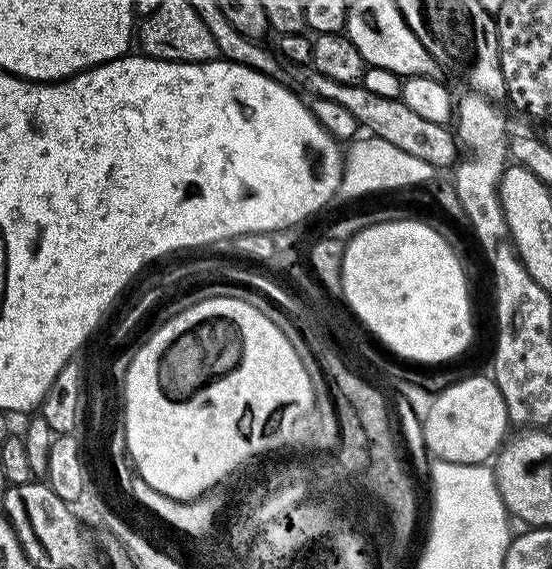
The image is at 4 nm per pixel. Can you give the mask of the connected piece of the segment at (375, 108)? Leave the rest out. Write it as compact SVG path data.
M280 57L279 67L283 67L283 75L279 76L278 81L295 86L298 90L307 91L310 89L310 94L318 98L337 101L349 113L353 113L354 119L359 122L365 131L366 129L369 130L366 132L369 132L374 138L385 140L391 145L397 146L397 149L425 161L430 167L451 169L454 168L460 158L461 147L453 134L452 128L418 117L417 113L414 113L403 103L402 98L383 98L369 92L362 84L333 81L310 64L295 63Z

